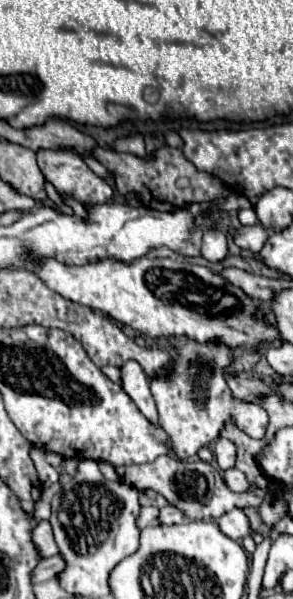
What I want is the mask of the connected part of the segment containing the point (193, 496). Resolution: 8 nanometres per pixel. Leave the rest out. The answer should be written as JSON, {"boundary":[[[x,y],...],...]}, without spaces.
{"boundary":[[[163,455],[159,459],[155,459],[153,463],[147,465],[129,465],[129,467],[115,467],[117,475],[133,485],[139,491],[147,491],[153,489],[159,495],[163,495],[173,507],[177,507],[179,511],[183,511],[183,515],[187,515],[187,519],[219,519],[221,515],[225,515],[227,511],[235,509],[235,507],[259,507],[263,501],[265,491],[259,489],[255,493],[231,493],[231,489],[223,483],[223,479],[219,477],[219,473],[215,471],[215,467],[211,463],[205,461],[181,461],[175,459],[171,455]]]}

